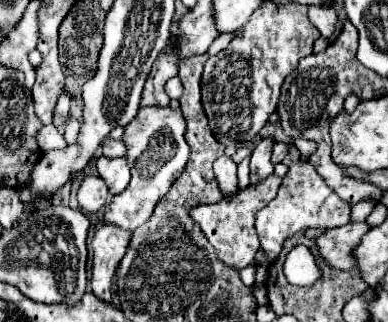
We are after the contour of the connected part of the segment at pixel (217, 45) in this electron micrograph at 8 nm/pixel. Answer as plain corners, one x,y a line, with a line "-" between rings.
233,33
221,34
219,35
214,42
211,44
209,49
207,50
207,54
209,56
214,56
221,50
225,49
229,42
233,39

